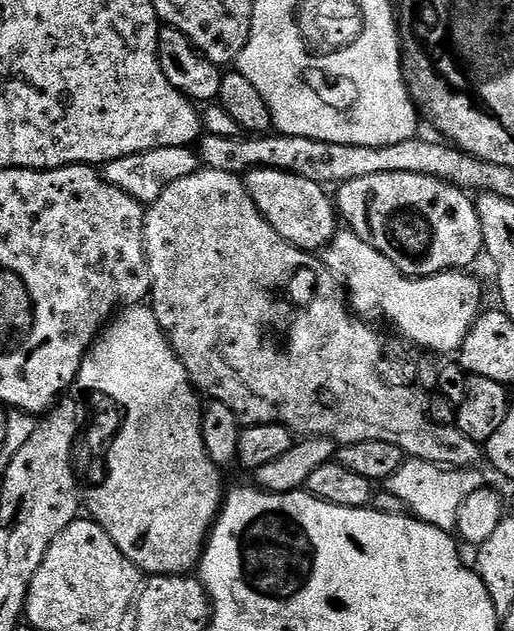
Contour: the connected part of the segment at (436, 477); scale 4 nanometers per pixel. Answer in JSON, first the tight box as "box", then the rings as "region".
{"box":[387,458,486,532],"region":[[[406,458],[396,473],[387,480],[387,490],[404,500],[410,514],[422,523],[452,532],[456,528],[463,501],[486,486],[485,479],[479,472],[477,469],[454,469],[442,467],[440,463]]]}

